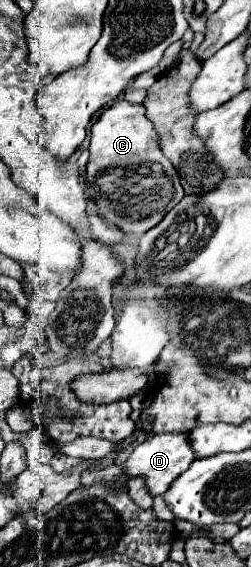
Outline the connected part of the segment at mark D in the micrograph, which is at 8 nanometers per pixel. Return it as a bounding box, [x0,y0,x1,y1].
[123,433,195,497]

